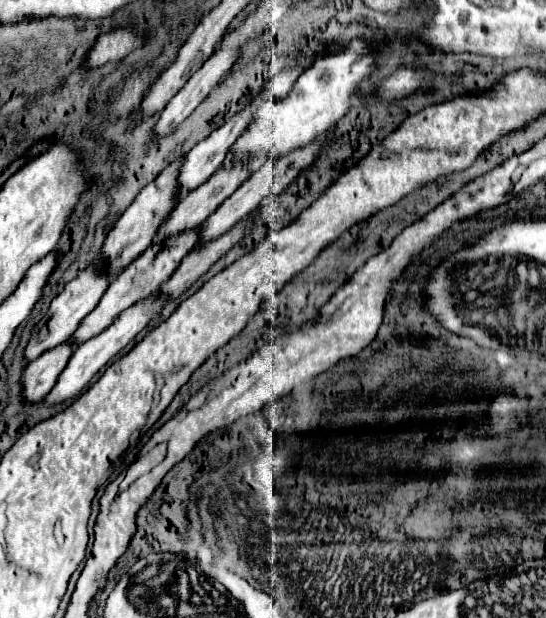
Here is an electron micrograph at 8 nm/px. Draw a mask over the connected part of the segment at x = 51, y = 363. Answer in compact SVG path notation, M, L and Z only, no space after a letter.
M67 340L47 352L43 352L39 358L35 358L23 376L23 398L27 402L37 402L43 400L51 388L55 386L59 374L67 366L71 354L73 354L73 344Z

